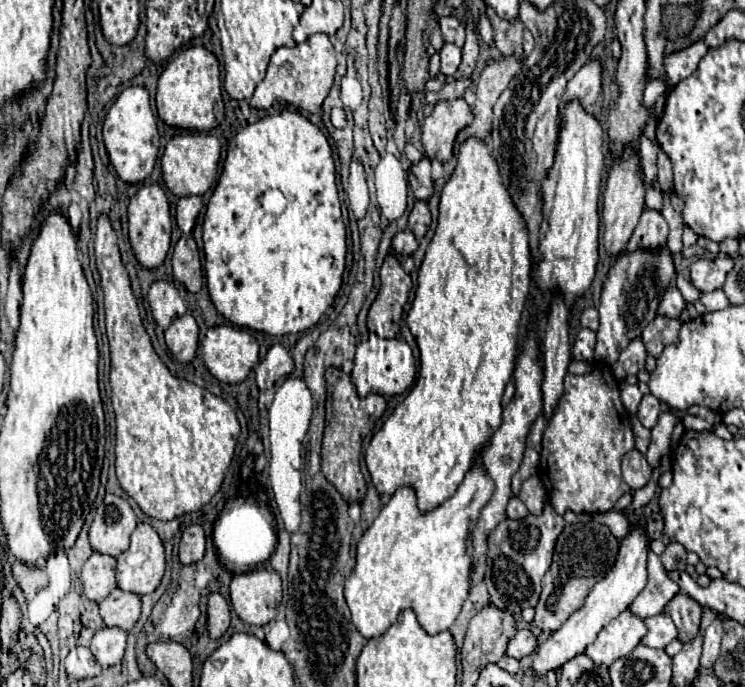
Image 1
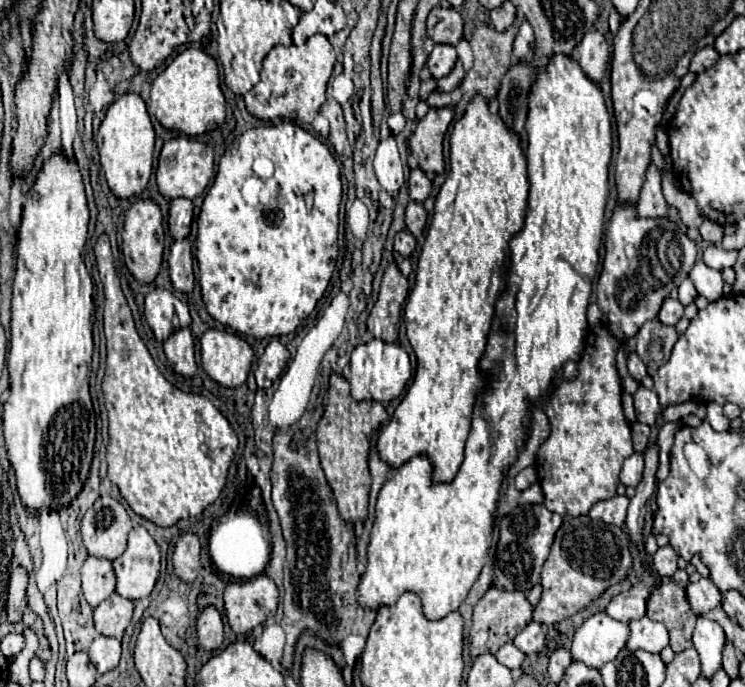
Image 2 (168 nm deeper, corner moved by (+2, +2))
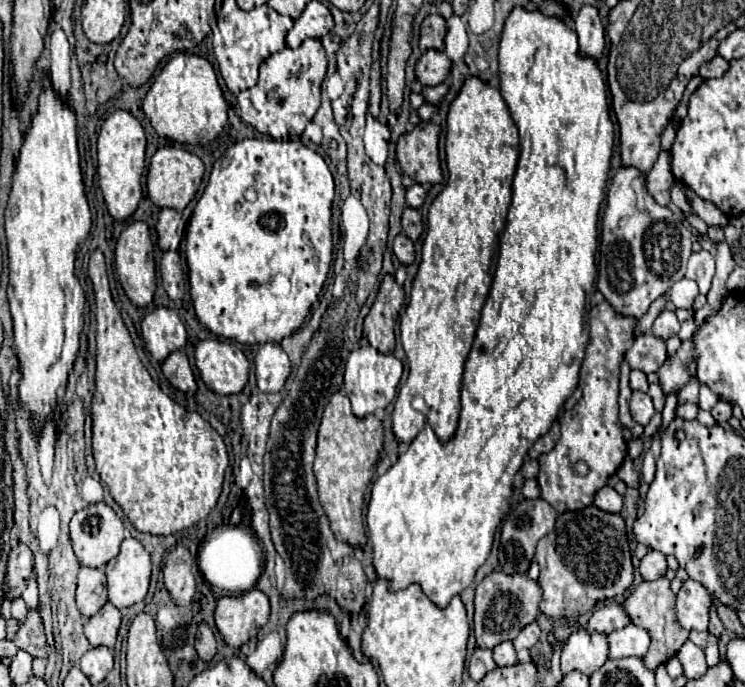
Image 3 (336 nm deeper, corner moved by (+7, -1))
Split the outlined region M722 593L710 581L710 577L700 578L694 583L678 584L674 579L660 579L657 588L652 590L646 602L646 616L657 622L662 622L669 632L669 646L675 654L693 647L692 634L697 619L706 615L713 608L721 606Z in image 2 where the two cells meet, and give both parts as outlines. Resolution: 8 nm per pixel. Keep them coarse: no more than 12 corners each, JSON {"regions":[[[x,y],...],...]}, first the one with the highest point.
{"regions":[[[700,578],[685,585],[686,599],[696,616],[721,606],[722,593]],[[660,579],[646,616],[666,626],[675,654],[693,647],[698,616],[685,585]]]}

